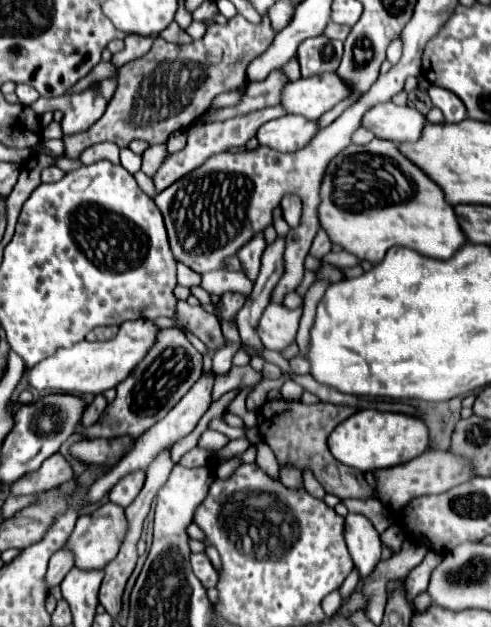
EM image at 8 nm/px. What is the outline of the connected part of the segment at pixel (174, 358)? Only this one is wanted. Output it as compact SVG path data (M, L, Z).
M179 328L161 330L155 346L143 358L143 362L117 386L115 400L107 406L107 414L93 424L91 428L79 428L87 438L117 438L123 434L141 436L149 430L157 420L165 418L165 414L191 390L191 386L201 376L203 362L201 354L191 346L185 334Z

